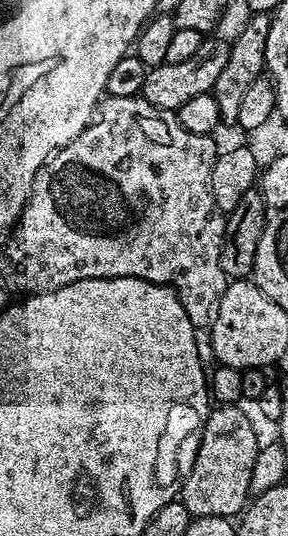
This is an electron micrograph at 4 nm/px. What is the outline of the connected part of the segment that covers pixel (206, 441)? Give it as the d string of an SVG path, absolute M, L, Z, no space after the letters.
M224 404L215 407L206 420L200 438L200 446L196 450L196 462L192 462L192 470L180 493L181 502L184 506L188 506L191 517L225 516L234 518L245 509L251 499L252 466L256 462L260 439L258 440L257 434L254 433L253 422L240 409L238 404Z

